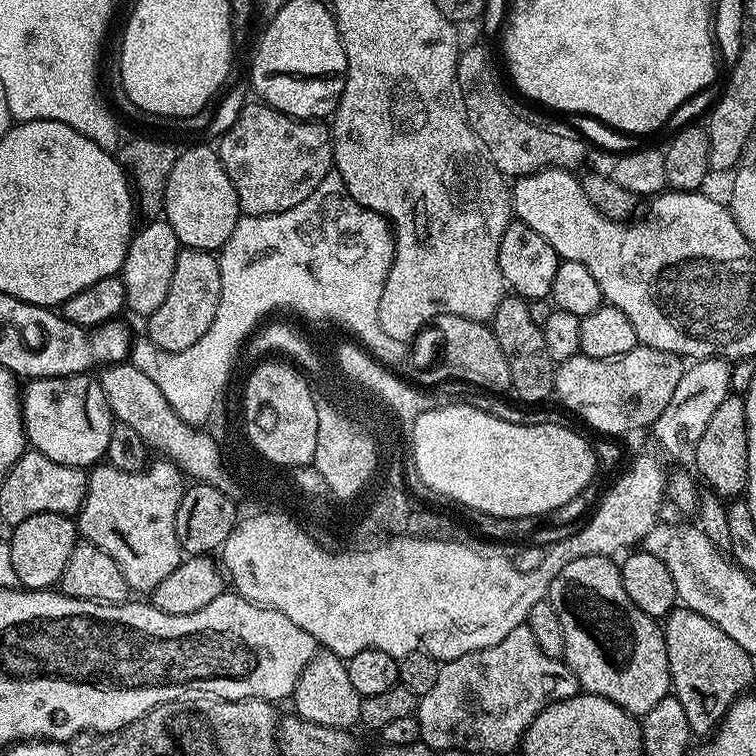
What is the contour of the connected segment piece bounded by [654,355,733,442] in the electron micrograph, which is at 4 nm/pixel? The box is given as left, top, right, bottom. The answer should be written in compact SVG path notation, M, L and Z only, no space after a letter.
M717 355L689 363L674 390L674 398L670 398L670 406L666 406L664 413L656 419L654 433L656 432L657 438L688 442L702 438L706 422L710 422L714 410L718 410L718 406L722 406L724 399L733 391L732 368L733 365L729 361Z

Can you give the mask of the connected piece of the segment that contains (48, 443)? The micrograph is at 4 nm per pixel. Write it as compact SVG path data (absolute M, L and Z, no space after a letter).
M88 374L37 376L23 385L22 407L27 443L46 458L88 470L107 457L114 417L99 379Z

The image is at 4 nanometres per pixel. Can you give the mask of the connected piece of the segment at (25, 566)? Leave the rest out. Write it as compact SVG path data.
M34 514L26 518L26 522L15 525L11 532L8 545L17 585L25 590L48 590L59 585L62 570L66 570L66 562L70 562L70 554L74 554L77 521L62 514Z

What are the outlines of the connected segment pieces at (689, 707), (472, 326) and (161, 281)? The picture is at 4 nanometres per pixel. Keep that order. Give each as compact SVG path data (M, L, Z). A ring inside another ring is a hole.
M677 606L662 624L666 654L672 679L671 695L682 702L693 733L700 738L711 737L738 697L745 695L752 684L753 657L748 655L730 634L718 630L710 618L702 618L694 610Z
M435 316L432 323L424 325L410 344L410 360L420 368L441 368L445 377L474 383L489 391L504 394L511 389L510 362L498 346L498 338L483 320L461 316Z
M158 218L147 224L149 225L133 235L120 271L121 280L126 286L127 309L142 315L142 318L150 316L165 301L180 249L174 228L166 220Z

